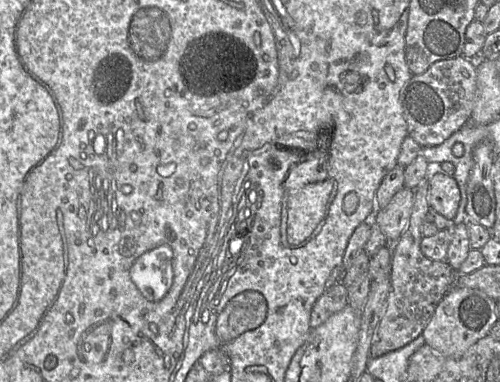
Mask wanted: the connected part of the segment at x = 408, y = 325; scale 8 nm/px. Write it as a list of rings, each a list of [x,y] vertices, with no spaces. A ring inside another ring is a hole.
[[[428,178],[414,191],[414,203],[407,227],[392,246],[390,266],[390,291],[387,306],[373,335],[369,356],[376,358],[398,350],[422,334],[437,305],[455,284],[457,272],[448,262],[427,258],[420,250],[423,238],[422,223],[429,212]]]

